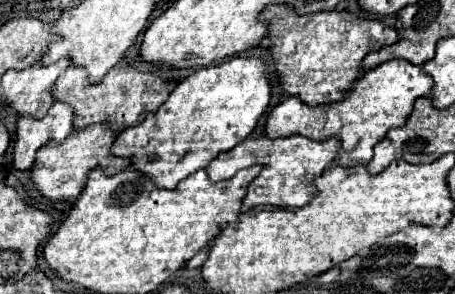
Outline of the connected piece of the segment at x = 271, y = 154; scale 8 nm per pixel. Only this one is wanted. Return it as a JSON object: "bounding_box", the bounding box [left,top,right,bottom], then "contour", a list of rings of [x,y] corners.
{"bounding_box":[205,136,341,208],"contour":[[[259,136],[259,138],[247,138],[245,142],[237,144],[229,152],[219,154],[205,170],[209,174],[211,182],[219,182],[225,178],[231,178],[237,170],[253,166],[253,164],[263,164],[265,170],[251,182],[249,192],[243,200],[245,208],[253,206],[305,206],[317,196],[317,186],[315,178],[321,176],[321,172],[335,162],[335,158],[341,152],[341,142],[337,138],[313,142],[307,136],[287,136],[287,138],[269,138],[269,136]]]}

